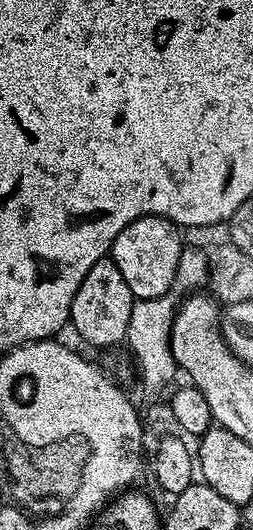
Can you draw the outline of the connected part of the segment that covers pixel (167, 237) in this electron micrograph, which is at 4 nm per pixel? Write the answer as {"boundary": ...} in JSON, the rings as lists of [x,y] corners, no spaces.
{"boundary":[[[142,216],[129,222],[129,226],[125,226],[121,234],[117,234],[109,258],[115,263],[117,270],[121,270],[121,275],[136,300],[148,300],[161,298],[174,289],[177,262],[181,262],[184,247],[178,224],[166,220],[164,216]]]}

